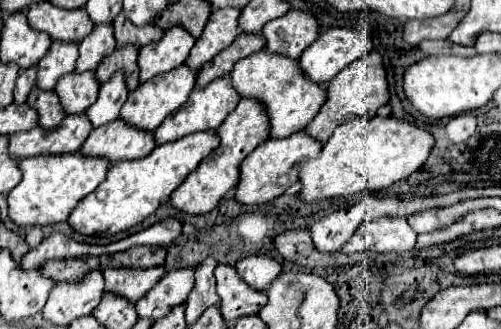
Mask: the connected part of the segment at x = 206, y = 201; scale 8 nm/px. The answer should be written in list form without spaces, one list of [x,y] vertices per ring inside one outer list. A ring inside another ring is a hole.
[[[242,99],[238,107],[218,127],[218,135],[220,135],[218,149],[212,151],[170,195],[172,205],[182,213],[192,213],[192,215],[208,213],[218,205],[218,201],[226,193],[230,193],[238,185],[240,163],[250,151],[254,151],[260,143],[268,139],[268,115],[264,115],[264,107],[260,107],[260,103],[252,103],[252,99]]]

